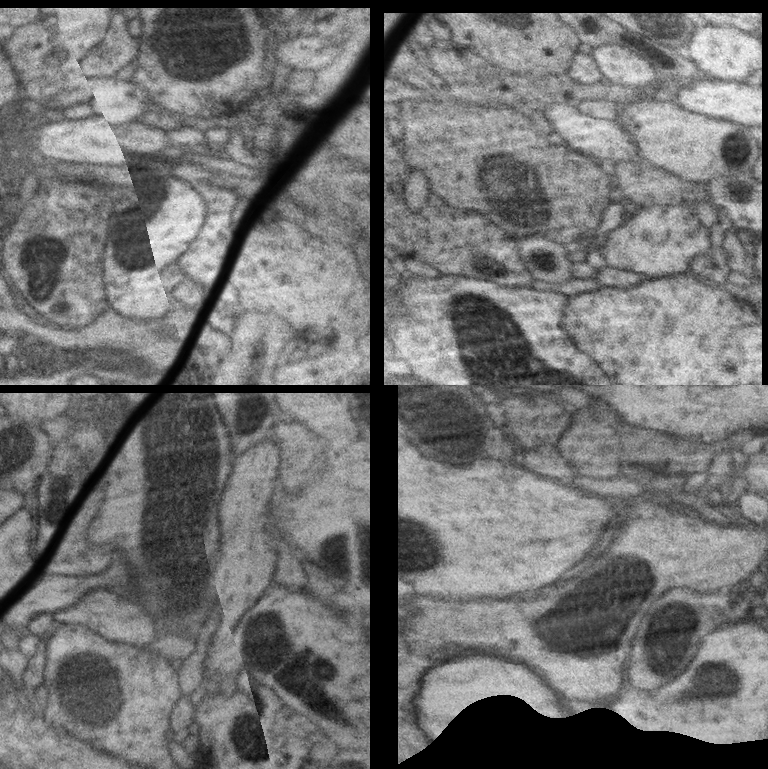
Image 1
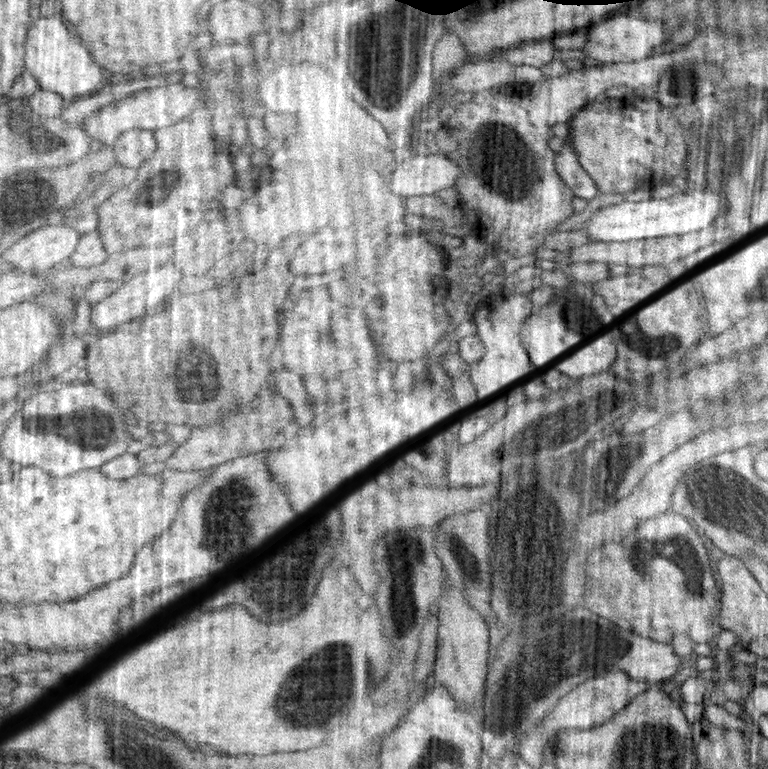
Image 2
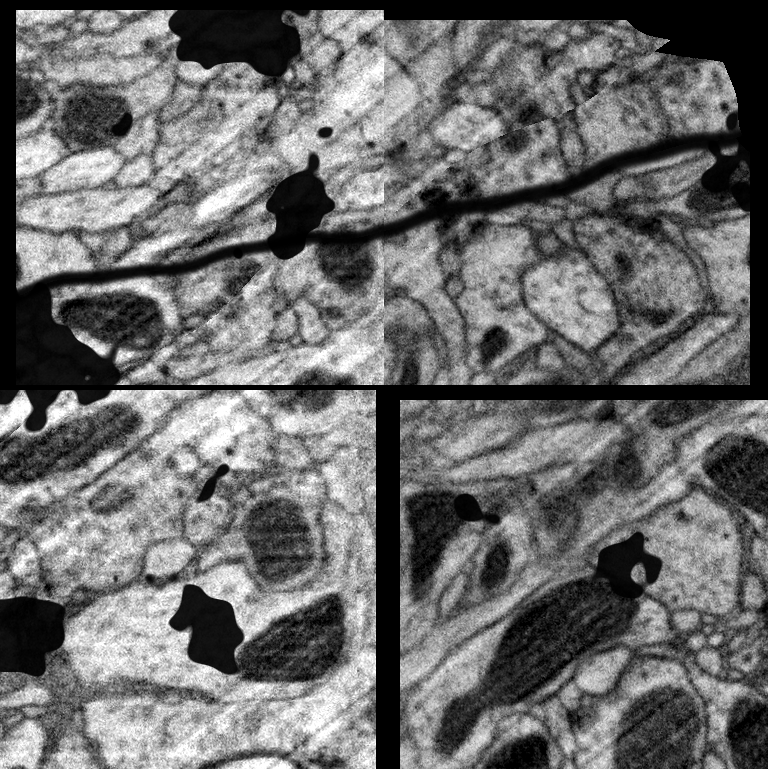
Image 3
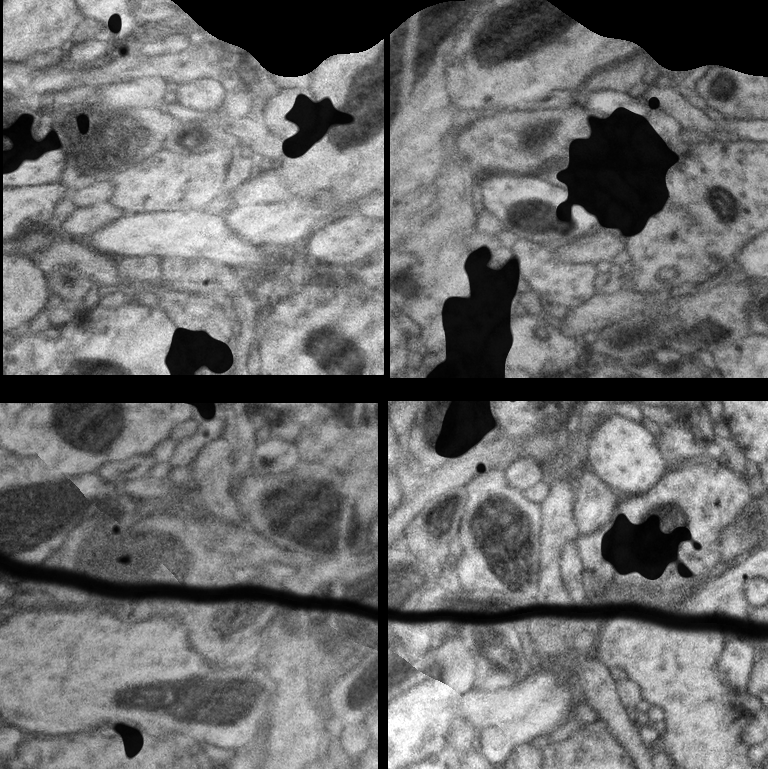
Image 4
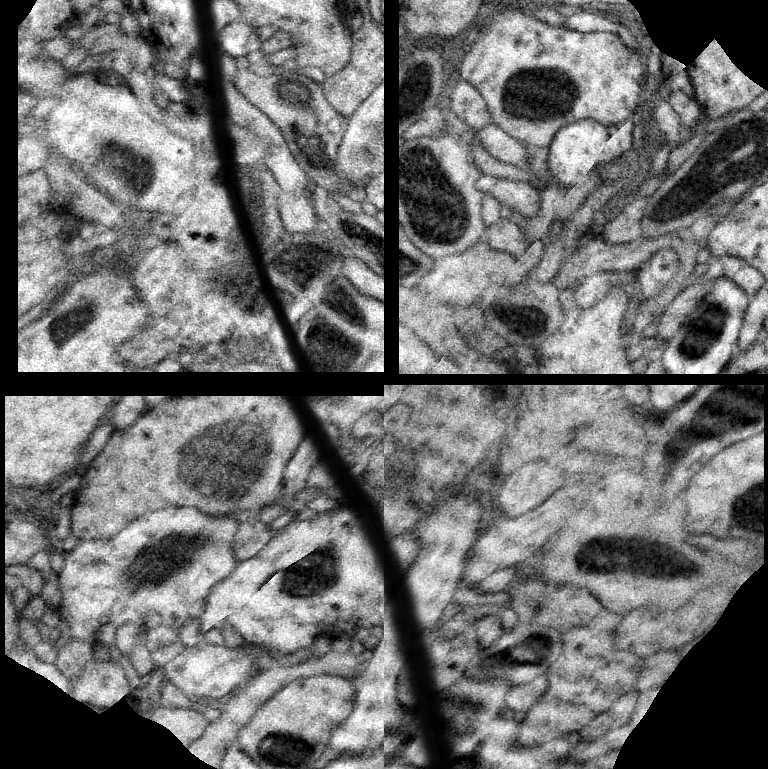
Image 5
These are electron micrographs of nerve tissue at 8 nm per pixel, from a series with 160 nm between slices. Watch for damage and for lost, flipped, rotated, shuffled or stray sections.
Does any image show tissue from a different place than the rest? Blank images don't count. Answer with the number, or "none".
none

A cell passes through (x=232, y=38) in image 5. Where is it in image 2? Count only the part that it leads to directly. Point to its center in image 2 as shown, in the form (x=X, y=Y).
(x=591, y=704)

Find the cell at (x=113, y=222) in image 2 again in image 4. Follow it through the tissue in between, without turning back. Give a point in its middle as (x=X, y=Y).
(x=165, y=181)

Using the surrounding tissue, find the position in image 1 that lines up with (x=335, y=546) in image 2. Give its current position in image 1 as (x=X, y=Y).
(x=360, y=422)

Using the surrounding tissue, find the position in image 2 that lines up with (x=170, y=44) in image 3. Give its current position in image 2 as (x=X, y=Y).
(x=107, y=120)

